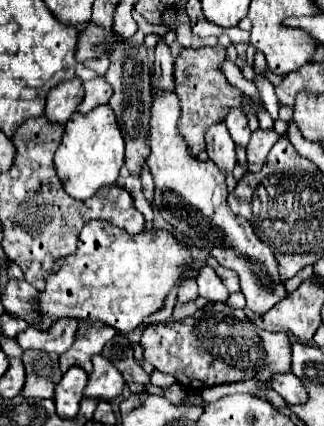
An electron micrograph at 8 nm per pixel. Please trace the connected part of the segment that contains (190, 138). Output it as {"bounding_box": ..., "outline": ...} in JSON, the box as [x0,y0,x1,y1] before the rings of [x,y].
{"bounding_box":[174,46,242,156],"outline":[[[204,46],[198,50],[184,48],[180,58],[174,64],[174,92],[180,98],[182,116],[178,122],[178,132],[186,140],[192,156],[204,150],[204,134],[212,124],[224,122],[228,108],[242,108],[242,92],[228,84],[226,76],[220,70],[220,62],[226,58],[226,49],[222,46]]]}

